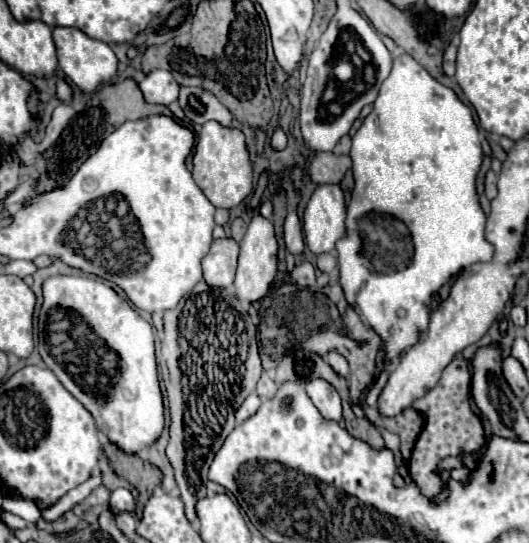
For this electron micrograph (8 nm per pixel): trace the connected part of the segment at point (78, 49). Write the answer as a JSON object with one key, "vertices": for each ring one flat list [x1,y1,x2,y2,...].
{"vertices":[[63,26,53,28,53,40,55,40,55,48,57,48,59,68,79,88,81,94,91,94,99,86,113,82,113,78,117,76,117,56,105,42,93,40,77,28,63,28]]}

